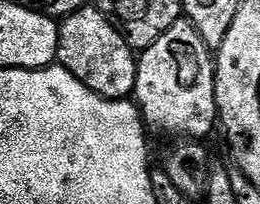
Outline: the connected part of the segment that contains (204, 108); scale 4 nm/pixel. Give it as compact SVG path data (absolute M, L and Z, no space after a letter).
M180 19L176 25L169 27L169 31L165 35L161 35L161 39L157 39L157 43L153 43L147 49L142 50L141 56L138 58L139 70L137 71L137 83L133 94L134 100L139 106L139 111L143 115L143 120L152 130L160 129L163 133L175 137L171 139L207 139L211 133L211 128L217 125L217 110L215 108L215 63L213 60L212 50L207 48L207 44L201 39L201 35L196 33L195 28L191 26L190 21Z

